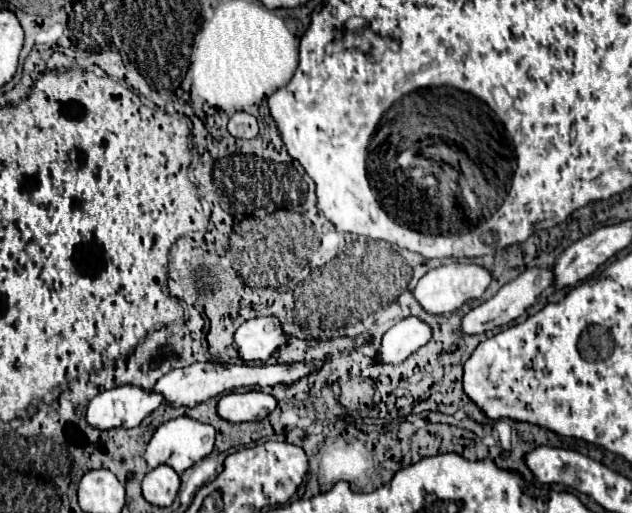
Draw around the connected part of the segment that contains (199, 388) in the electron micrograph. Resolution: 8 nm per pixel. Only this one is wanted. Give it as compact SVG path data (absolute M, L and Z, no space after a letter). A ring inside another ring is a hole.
M192 363L190 367L182 367L182 369L172 369L170 373L166 373L152 389L154 391L162 391L162 395L166 395L166 403L180 407L194 407L210 397L216 397L224 391L232 391L236 387L270 387L276 383L292 383L298 381L300 377L312 373L314 369L318 369L314 363L294 363L294 365L222 365L222 363Z

